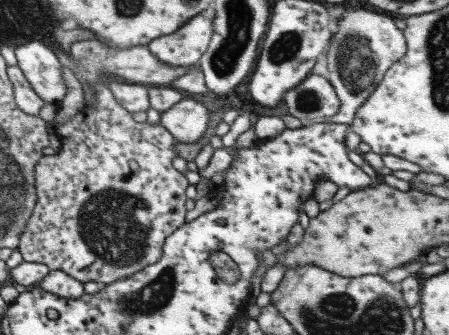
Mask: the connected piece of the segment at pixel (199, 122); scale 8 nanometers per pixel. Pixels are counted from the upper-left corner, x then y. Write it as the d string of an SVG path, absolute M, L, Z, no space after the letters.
M182 98L167 111L159 113L162 125L181 144L192 144L206 130L208 110L194 99Z

